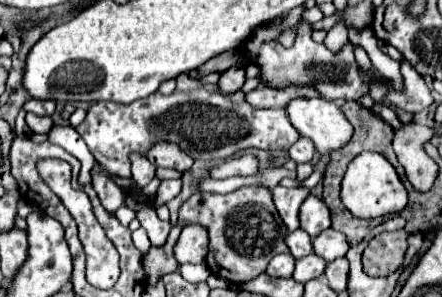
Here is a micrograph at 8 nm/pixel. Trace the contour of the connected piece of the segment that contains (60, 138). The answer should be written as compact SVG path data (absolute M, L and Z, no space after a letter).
M61 125L61 127L53 127L53 131L49 133L49 141L67 149L71 155L75 155L81 161L81 169L78 182L81 187L91 183L91 169L95 165L95 157L89 153L85 141L79 137L79 133L71 127L71 125Z

